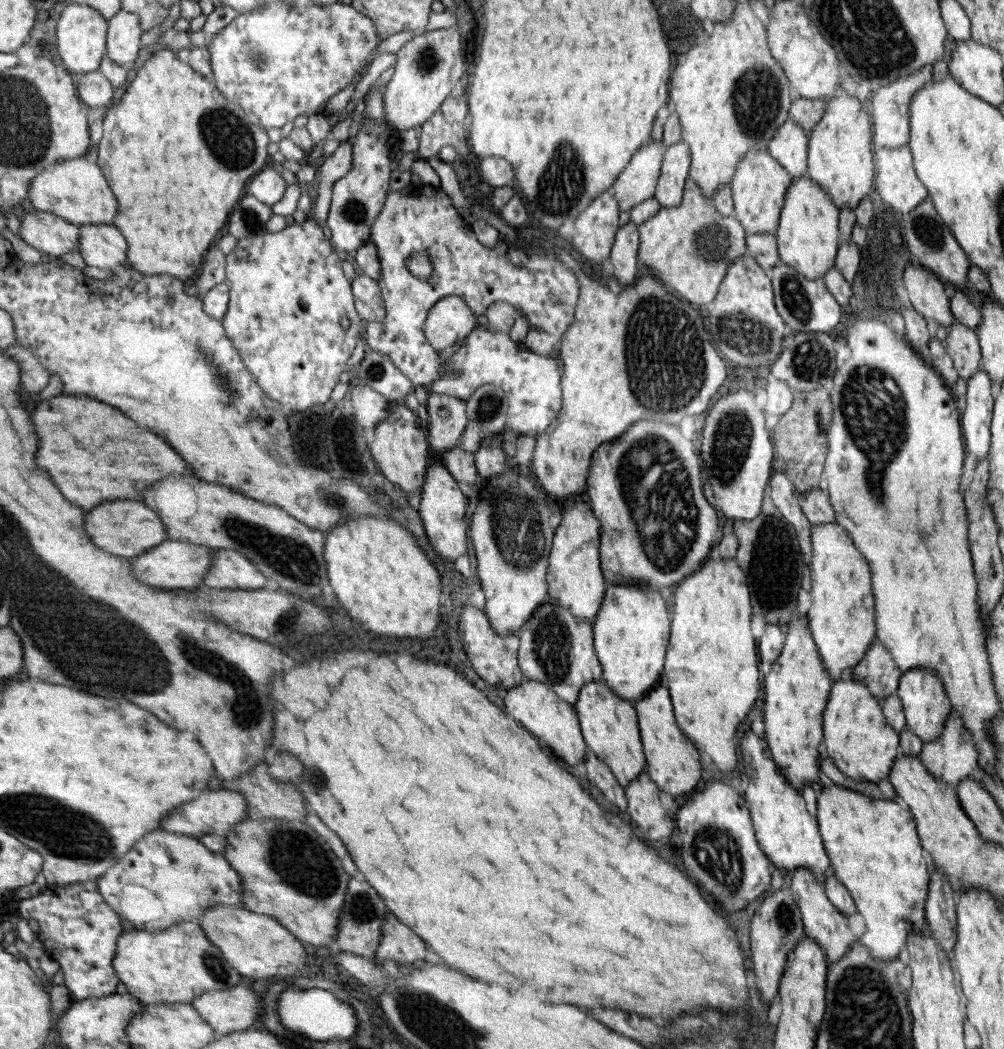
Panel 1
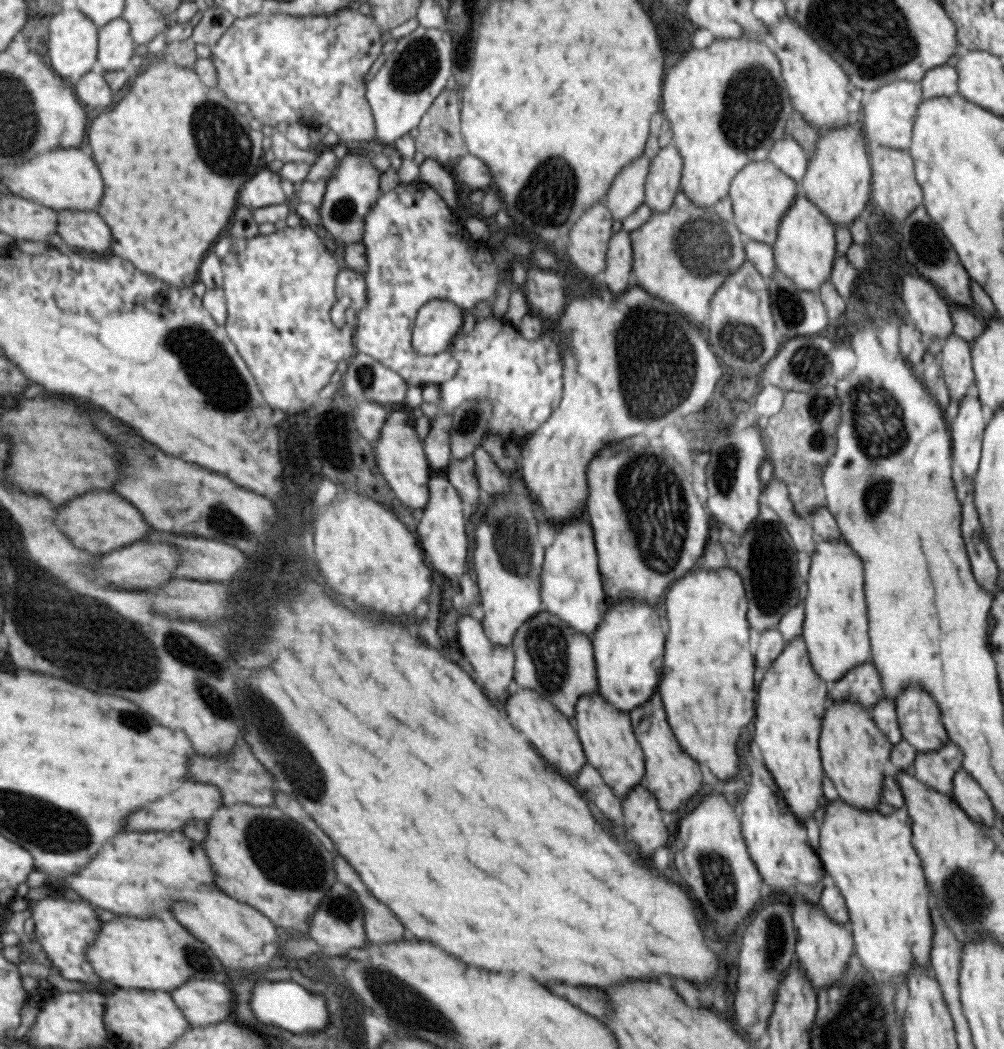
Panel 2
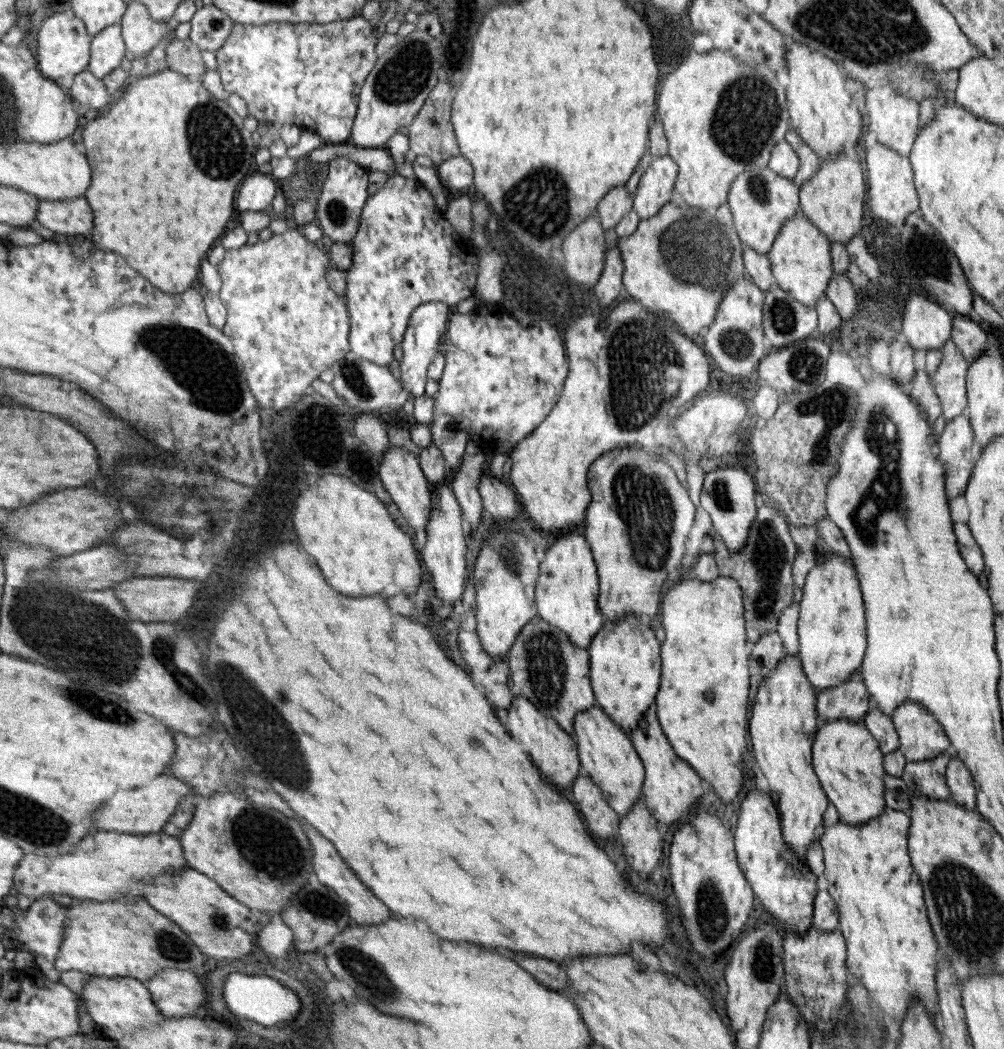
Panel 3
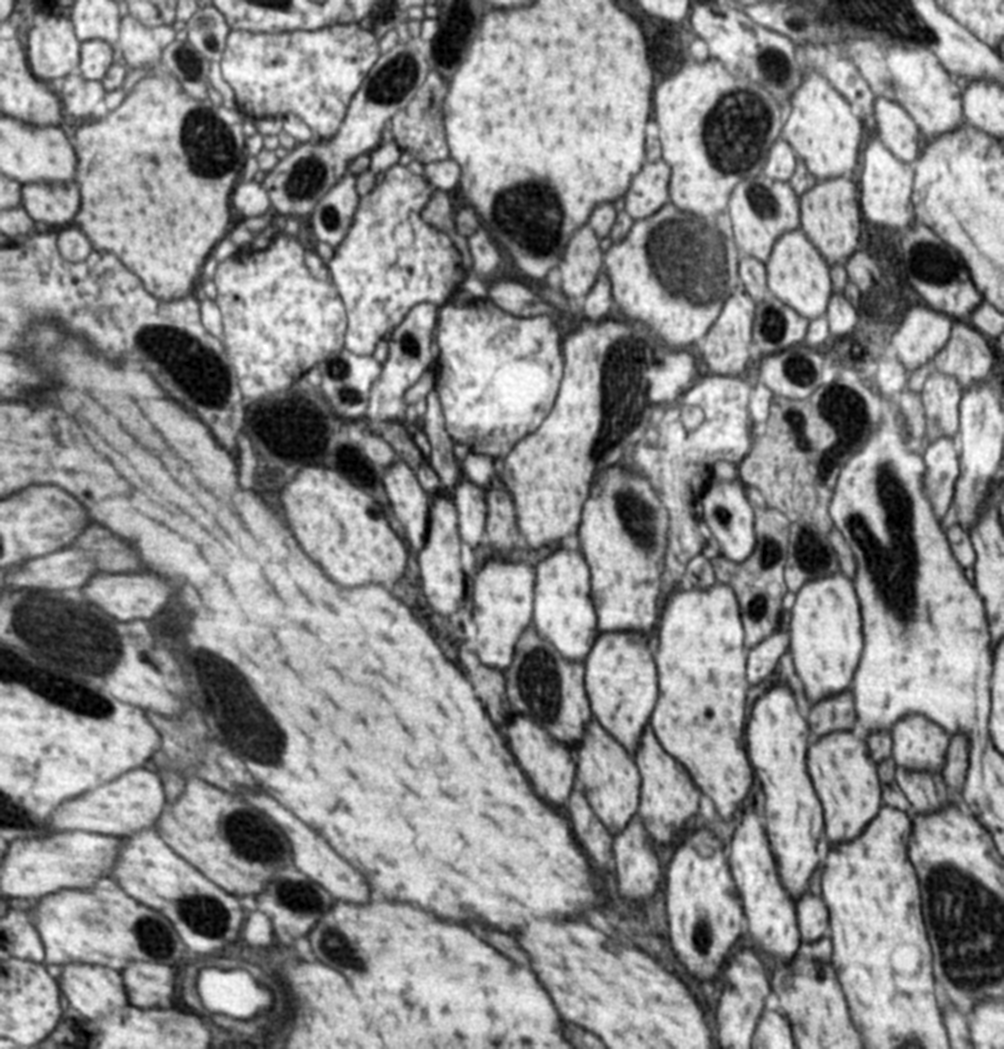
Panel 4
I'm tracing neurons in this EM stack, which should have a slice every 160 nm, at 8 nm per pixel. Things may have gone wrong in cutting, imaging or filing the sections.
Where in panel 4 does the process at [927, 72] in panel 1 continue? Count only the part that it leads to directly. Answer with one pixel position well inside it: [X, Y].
[900, 134]

